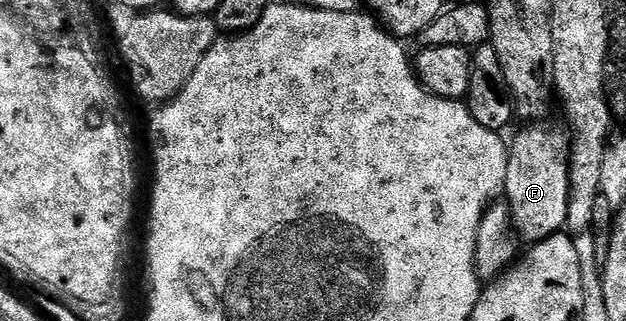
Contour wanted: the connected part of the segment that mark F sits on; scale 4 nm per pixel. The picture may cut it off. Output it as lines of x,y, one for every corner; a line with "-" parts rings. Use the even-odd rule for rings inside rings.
532,123
508,145
506,183
503,196
512,212
512,227
521,242
545,241
568,224
570,207
570,137
563,128
547,123

